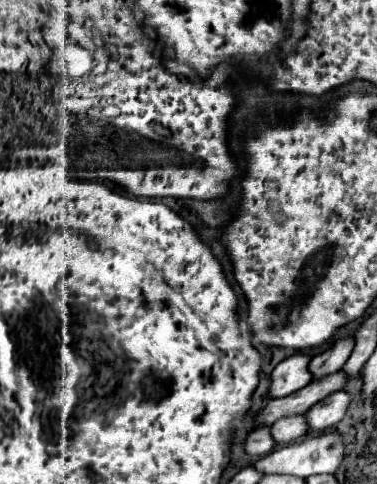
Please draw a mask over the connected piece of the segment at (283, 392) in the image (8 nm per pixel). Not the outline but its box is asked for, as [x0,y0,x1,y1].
[271,353,313,397]

